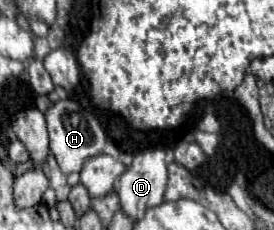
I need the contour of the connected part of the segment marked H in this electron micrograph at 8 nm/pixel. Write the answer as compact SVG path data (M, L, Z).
M59 100L47 110L45 118L47 118L47 128L49 128L49 138L51 138L51 152L57 158L63 174L79 172L87 158L93 158L103 152L105 142L107 142L103 126L99 124L99 120L93 114L83 110L77 102Z

